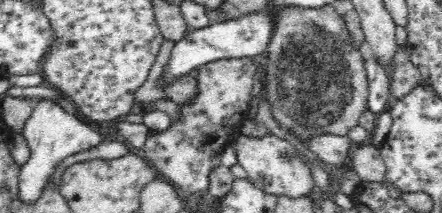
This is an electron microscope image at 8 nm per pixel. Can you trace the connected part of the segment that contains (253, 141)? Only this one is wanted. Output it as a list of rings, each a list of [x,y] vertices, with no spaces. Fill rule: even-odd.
[[[239,135],[233,142],[237,164],[247,172],[248,180],[269,194],[314,195],[315,185],[309,167],[297,155],[297,150],[285,139],[275,135],[255,138]]]

